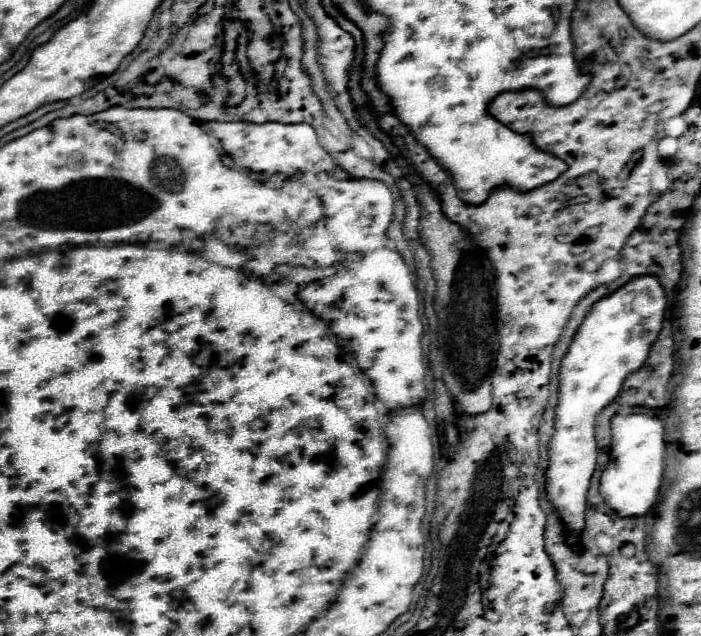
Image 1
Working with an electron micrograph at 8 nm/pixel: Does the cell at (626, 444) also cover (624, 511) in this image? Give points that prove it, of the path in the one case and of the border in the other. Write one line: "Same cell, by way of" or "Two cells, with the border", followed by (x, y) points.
Same cell, by way of (627, 478)

